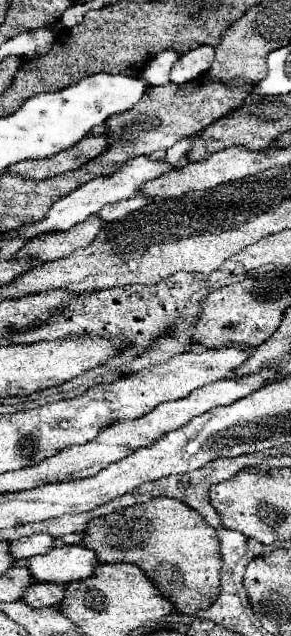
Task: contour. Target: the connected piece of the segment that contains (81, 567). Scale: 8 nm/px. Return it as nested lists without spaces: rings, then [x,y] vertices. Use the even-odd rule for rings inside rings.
[[[82,545],[54,547],[44,555],[26,559],[26,563],[32,579],[48,583],[70,583],[86,579],[98,565],[96,553]]]

